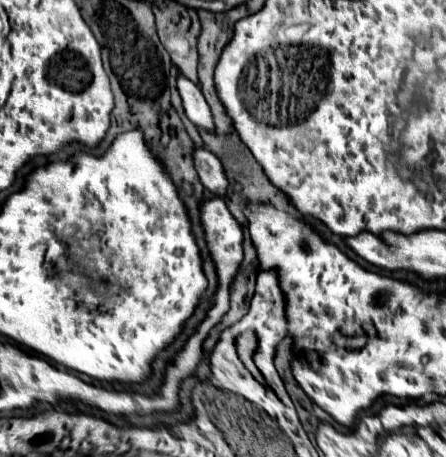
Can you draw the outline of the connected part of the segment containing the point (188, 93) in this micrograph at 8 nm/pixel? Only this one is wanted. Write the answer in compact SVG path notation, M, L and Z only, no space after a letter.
M179 76L179 82L177 82L177 88L179 88L179 94L183 98L183 108L185 108L185 114L187 118L203 128L203 130L213 130L213 116L211 116L211 110L209 110L209 104L205 102L199 86L195 86L191 80L187 80L185 76Z

